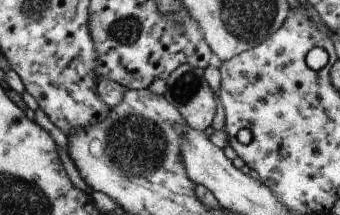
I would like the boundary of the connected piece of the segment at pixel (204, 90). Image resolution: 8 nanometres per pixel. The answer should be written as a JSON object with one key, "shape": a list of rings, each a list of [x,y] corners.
{"shape":[[[182,64],[168,77],[163,96],[179,108],[192,130],[204,132],[216,115],[215,94],[206,81],[205,70]]]}

